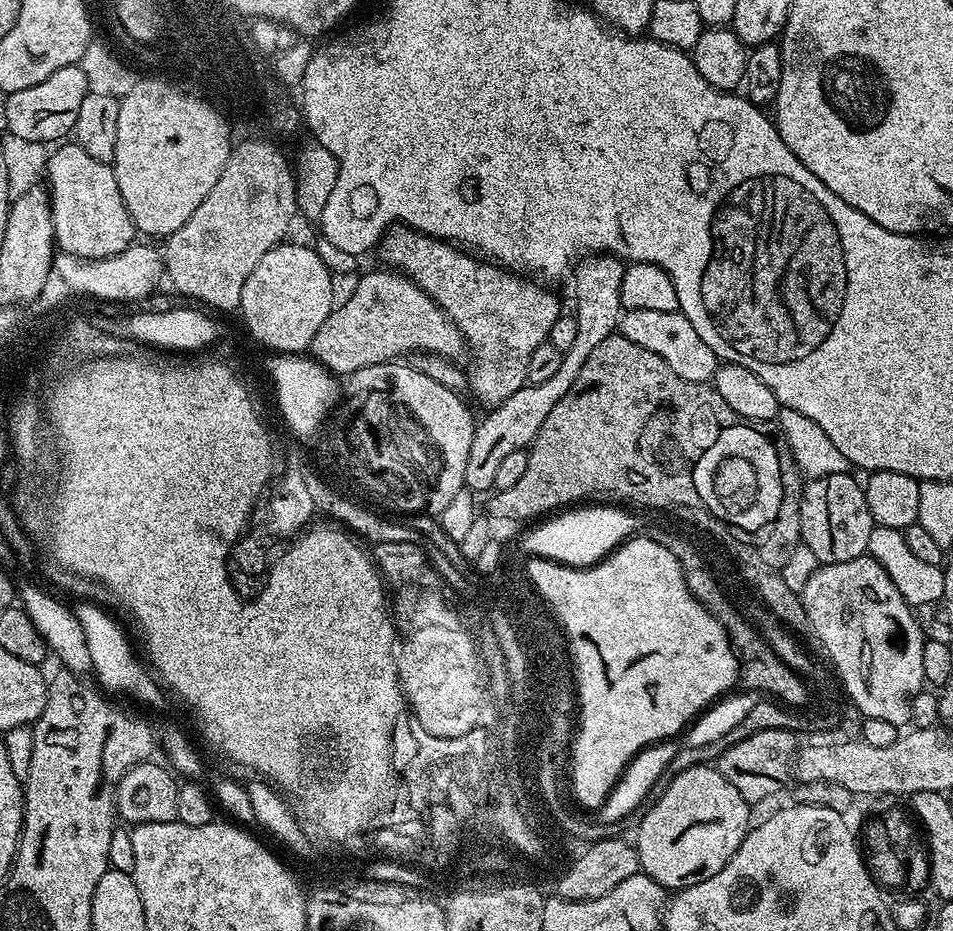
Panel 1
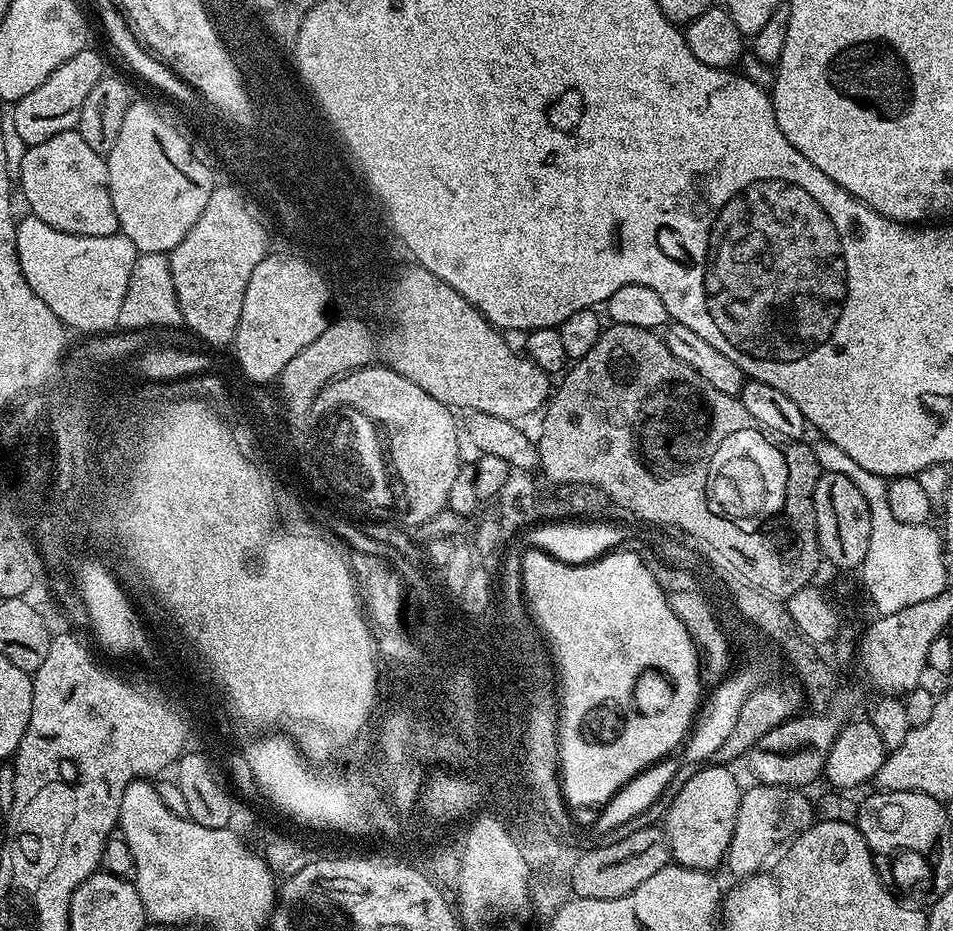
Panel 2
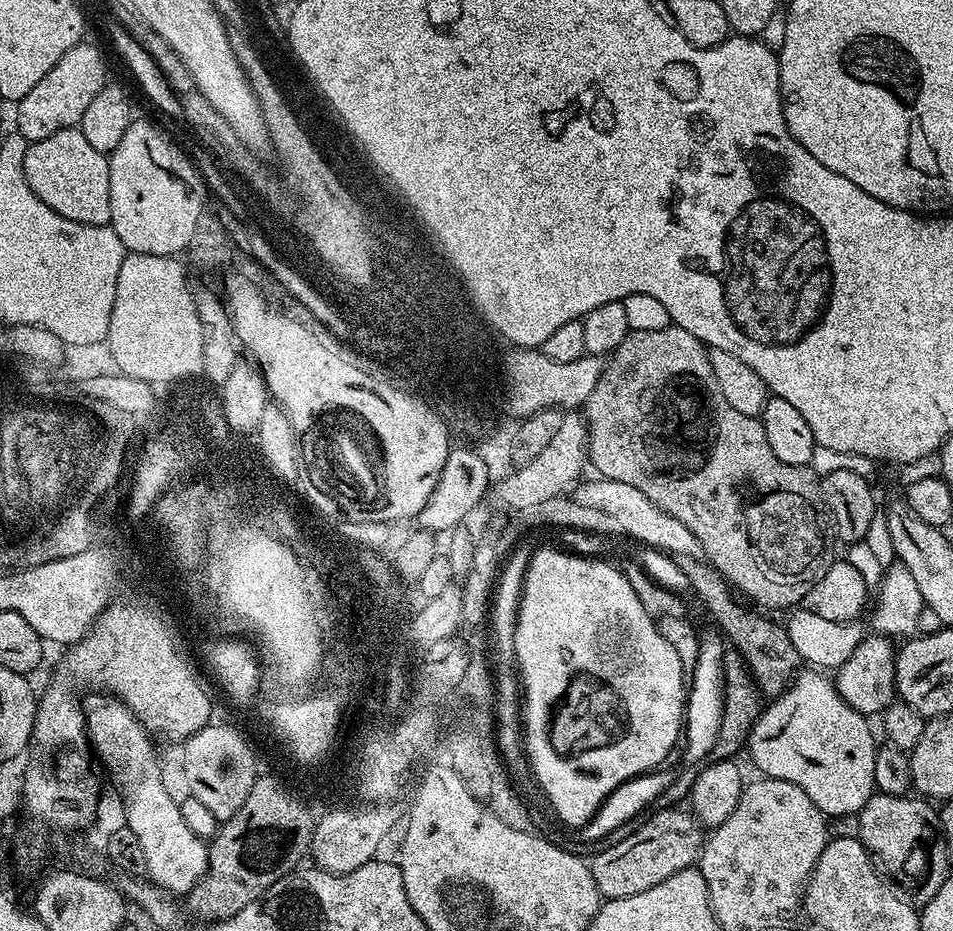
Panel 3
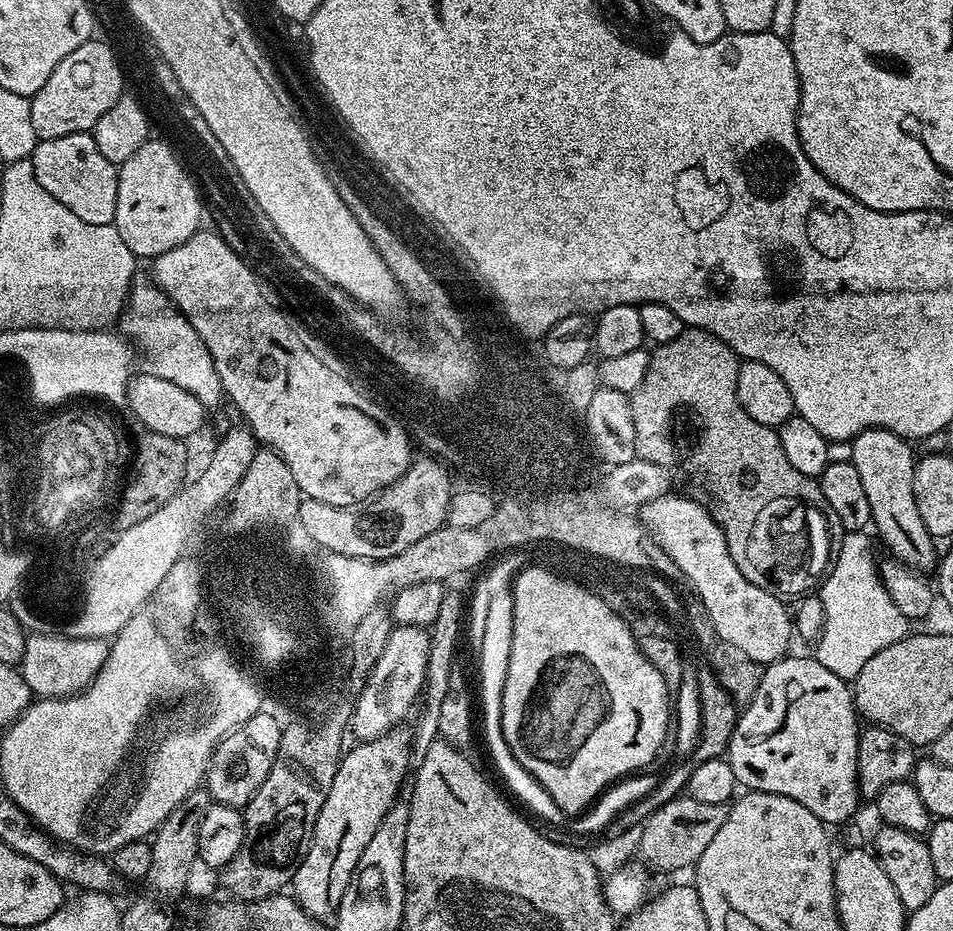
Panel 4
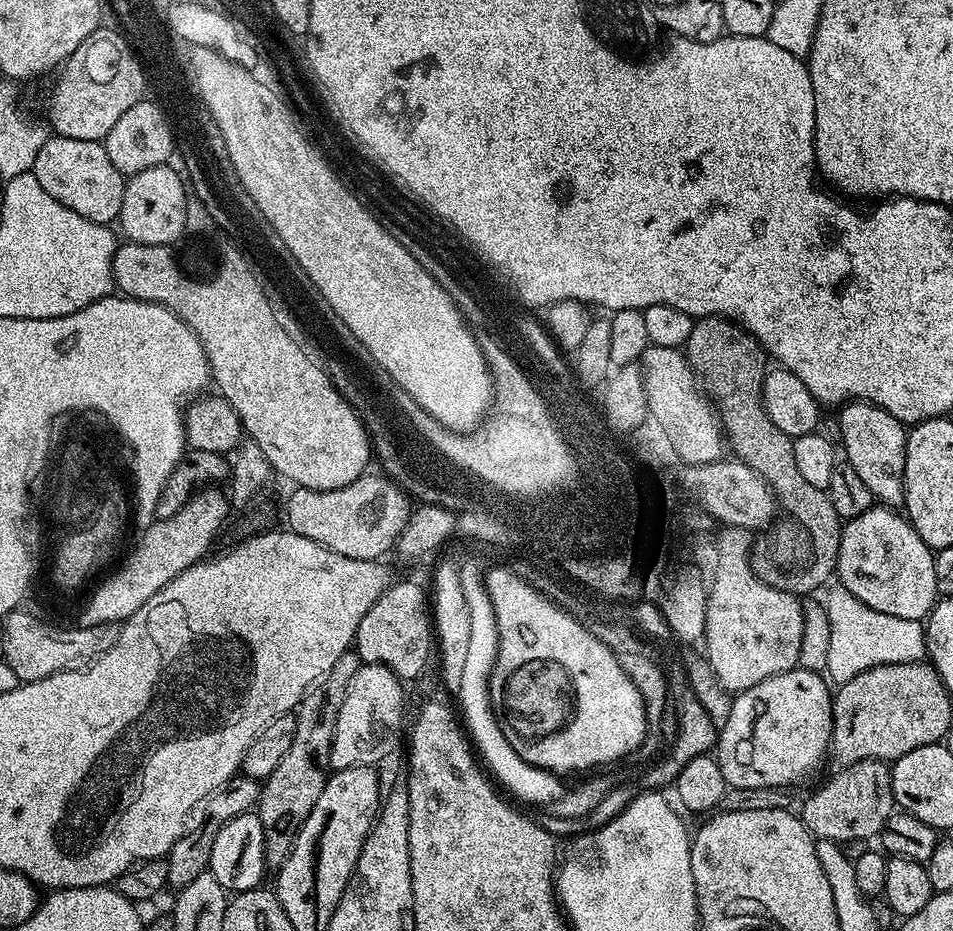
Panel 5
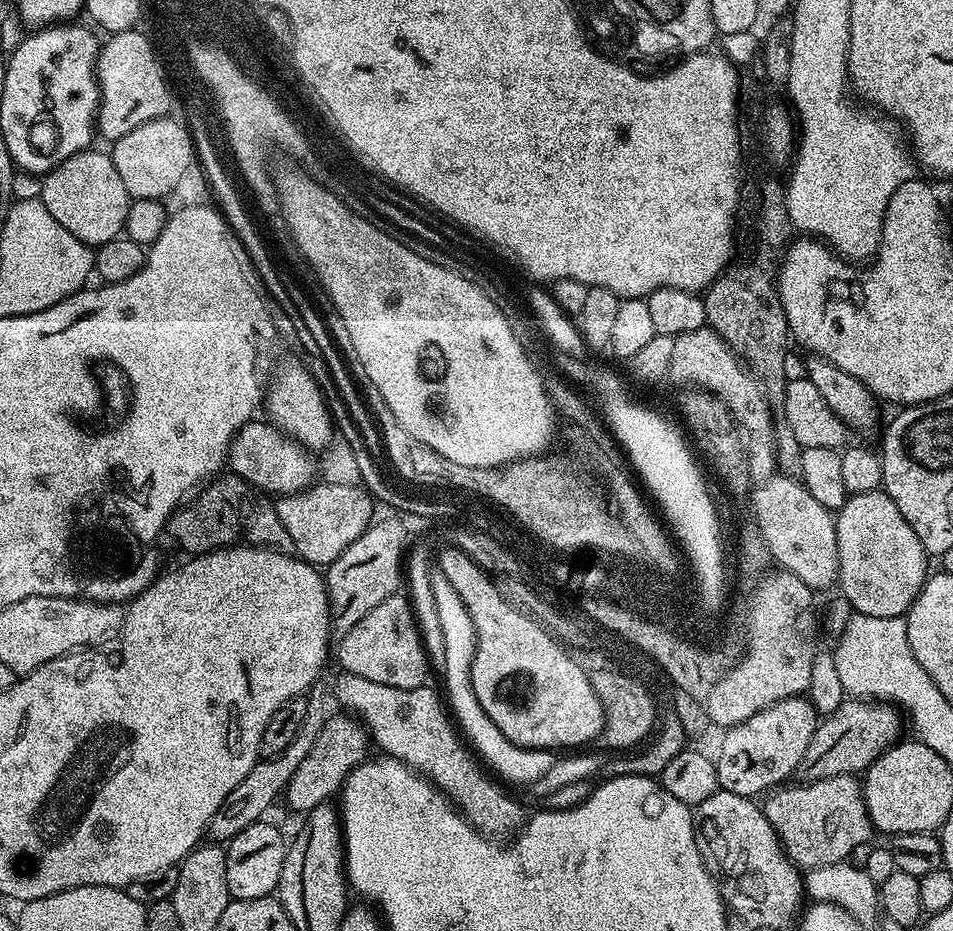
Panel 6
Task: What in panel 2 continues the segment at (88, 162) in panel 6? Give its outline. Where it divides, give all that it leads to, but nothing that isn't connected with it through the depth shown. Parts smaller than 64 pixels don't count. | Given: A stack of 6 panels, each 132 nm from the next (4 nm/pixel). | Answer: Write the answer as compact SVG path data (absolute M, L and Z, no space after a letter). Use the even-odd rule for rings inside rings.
M78 130L54 134L54 138L46 138L46 142L27 145L18 169L18 188L24 191L27 211L42 218L46 226L54 226L54 230L79 236L115 236L119 233L118 214L114 214L114 202L110 198L107 159L101 153L90 150L86 138L82 138Z

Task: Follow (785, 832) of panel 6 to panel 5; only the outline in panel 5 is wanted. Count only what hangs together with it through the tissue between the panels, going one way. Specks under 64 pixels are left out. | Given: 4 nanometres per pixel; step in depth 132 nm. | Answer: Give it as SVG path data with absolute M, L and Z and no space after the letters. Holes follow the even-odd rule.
M863 760L854 762L854 766L839 769L808 801L804 804L802 819L808 831L816 840L832 840L838 845L844 845L851 840L869 840L879 837L884 831L894 811L892 798L892 769L883 760Z

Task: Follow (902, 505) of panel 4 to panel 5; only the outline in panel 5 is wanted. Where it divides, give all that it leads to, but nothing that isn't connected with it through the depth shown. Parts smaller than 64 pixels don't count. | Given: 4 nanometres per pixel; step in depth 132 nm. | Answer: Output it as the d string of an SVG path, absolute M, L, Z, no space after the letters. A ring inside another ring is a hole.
M849 400L839 409L840 440L842 452L846 455L847 464L854 470L866 488L870 490L873 501L881 505L899 509L904 503L904 467L906 466L906 442L908 434L906 426L894 414L882 410L882 406L871 404L868 400Z

